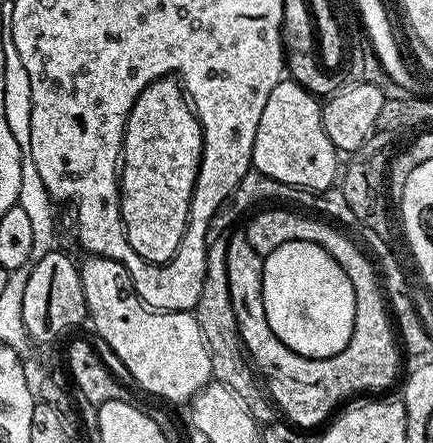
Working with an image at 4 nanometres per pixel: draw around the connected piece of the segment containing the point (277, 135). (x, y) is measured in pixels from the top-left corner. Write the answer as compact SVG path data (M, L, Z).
M284 79L273 87L269 94L269 103L265 103L265 111L261 111L261 123L257 123L257 139L253 143L251 163L254 169L264 172L271 179L280 180L308 191L327 191L332 188L333 173L340 158L337 156L335 144L325 135L323 126L323 110L320 102L307 90L290 79Z

